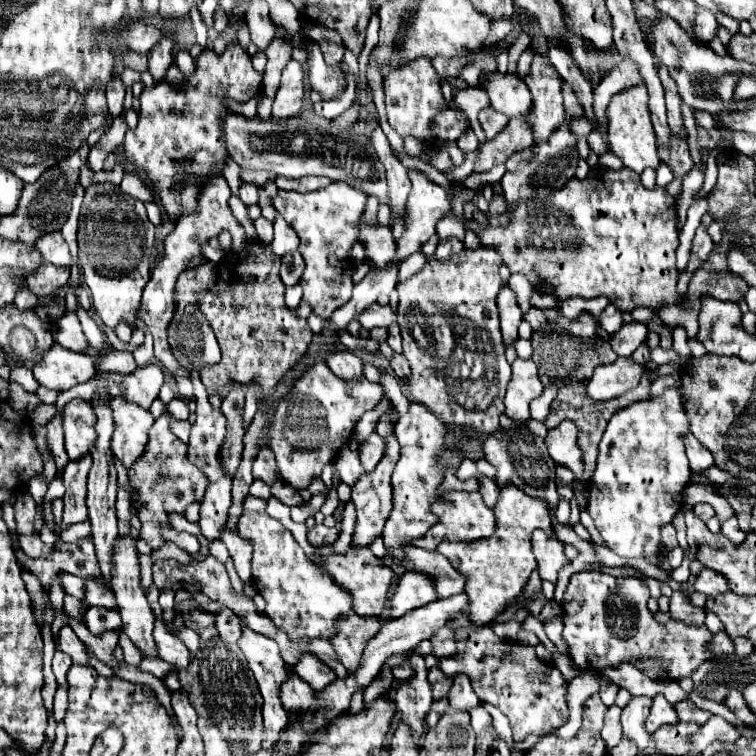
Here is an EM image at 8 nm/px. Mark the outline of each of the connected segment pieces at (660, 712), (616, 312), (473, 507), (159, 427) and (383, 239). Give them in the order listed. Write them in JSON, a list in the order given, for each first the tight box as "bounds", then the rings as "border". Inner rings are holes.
[{"bounds":[645,695,679,733],"border":[[[655,695],[653,705],[651,705],[649,711],[651,711],[651,713],[649,713],[647,721],[645,721],[645,729],[647,729],[647,733],[653,733],[653,731],[659,729],[661,725],[677,723],[677,721],[679,721],[675,707],[673,707],[663,695]]]},{"bounds":[599,303,623,335],"border":[[[609,303],[605,307],[605,311],[599,317],[599,325],[611,335],[615,333],[615,329],[619,329],[619,325],[623,325],[623,317],[621,317],[621,309],[615,303]]]},{"bounds":[413,491,497,551],"border":[[[451,491],[447,493],[451,497],[451,501],[447,501],[447,505],[437,505],[439,509],[435,509],[435,513],[439,513],[439,521],[413,545],[427,549],[427,551],[435,551],[439,541],[443,539],[453,539],[453,541],[475,541],[475,539],[483,539],[495,533],[497,525],[495,525],[495,515],[493,511],[483,503],[479,491],[473,493],[465,493],[465,491]]]},{"bounds":[127,413,207,551],"border":[[[163,413],[159,419],[155,419],[149,431],[149,443],[145,447],[145,453],[137,459],[127,475],[133,507],[137,511],[137,519],[141,521],[139,535],[145,543],[151,545],[153,551],[165,543],[165,539],[161,537],[161,529],[171,527],[169,517],[173,513],[185,515],[185,509],[191,503],[199,501],[207,489],[207,477],[187,459],[187,445],[171,433],[169,413]]]},{"bounds":[359,221,397,269],"border":[[[361,221],[359,241],[367,247],[367,255],[375,261],[379,269],[389,269],[395,265],[397,243],[391,237],[391,229],[383,225],[369,225]]]}]

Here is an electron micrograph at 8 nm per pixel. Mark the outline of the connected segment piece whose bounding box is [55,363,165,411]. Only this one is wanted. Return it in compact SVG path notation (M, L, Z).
M149 363L145 367L137 367L133 373L127 373L127 375L101 371L95 377L91 377L87 383L59 393L55 405L61 411L67 401L71 401L75 397L91 399L95 389L105 387L109 393L123 395L129 401L135 401L139 407L149 409L151 401L157 397L163 383L165 383L165 371L159 363Z

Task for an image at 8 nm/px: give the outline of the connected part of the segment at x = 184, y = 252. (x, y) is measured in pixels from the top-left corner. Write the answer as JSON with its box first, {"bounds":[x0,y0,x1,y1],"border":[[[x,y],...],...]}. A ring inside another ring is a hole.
{"bounds":[141,173,245,399],"border":[[[213,173],[213,177],[203,187],[203,193],[199,195],[197,211],[195,213],[183,213],[179,217],[179,221],[175,223],[173,233],[165,237],[165,241],[163,241],[163,257],[161,257],[161,261],[157,261],[157,267],[153,269],[151,279],[149,279],[149,283],[145,285],[145,291],[143,291],[141,313],[143,313],[143,323],[147,325],[147,329],[153,335],[153,341],[155,341],[155,357],[177,379],[179,393],[181,393],[181,397],[187,397],[187,399],[193,399],[193,385],[191,385],[189,373],[187,373],[187,369],[183,369],[177,363],[177,359],[173,357],[173,353],[169,349],[169,343],[167,343],[167,325],[169,325],[169,321],[173,317],[173,311],[175,311],[175,303],[173,303],[175,279],[177,279],[177,275],[181,271],[187,269],[187,263],[193,257],[201,255],[203,247],[213,237],[217,237],[223,229],[227,229],[233,235],[233,239],[235,239],[233,245],[243,245],[245,243],[245,231],[243,231],[241,223],[233,217],[233,211],[229,207],[229,197],[231,197],[231,189],[229,189],[225,177],[221,177],[219,173]]]}

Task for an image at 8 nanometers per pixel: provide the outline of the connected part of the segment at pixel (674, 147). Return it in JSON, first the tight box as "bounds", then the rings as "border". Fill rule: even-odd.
{"bounds":[669,137,693,177],"border":[[[671,137],[669,167],[671,167],[671,171],[675,173],[675,177],[685,175],[685,173],[693,167],[693,161],[691,161],[691,155],[689,155],[689,145],[687,145],[687,139],[679,141],[677,137]]]}

